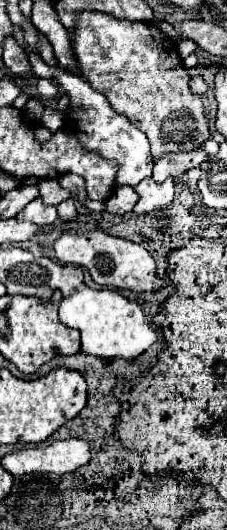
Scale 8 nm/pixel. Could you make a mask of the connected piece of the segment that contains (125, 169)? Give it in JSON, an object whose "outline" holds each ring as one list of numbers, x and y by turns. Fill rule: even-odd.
{"outline":[[27,52,27,58,31,62,31,68,37,76,41,78,55,78,59,82,59,86,63,88,63,92,71,98,71,106,81,110,81,112,75,112,71,114,71,118,65,122,65,126,69,128,71,134,75,134,81,144,87,148,87,150,95,150,99,152,103,158,113,158,119,162,119,170,117,170,117,178,115,178,115,184,121,186,121,184,129,184,129,186,135,186,137,182,145,180,151,176,151,166,153,166,153,158,151,158,151,150,149,150,149,140,145,138,145,134,141,130,137,130,135,126,131,126,131,122,127,118,123,118,123,114,115,112,111,106,109,106,109,100,93,90,89,86,87,80,83,80,81,76,75,76,75,74,69,74,61,68,49,68,45,62,41,62,41,56,37,52]]}

